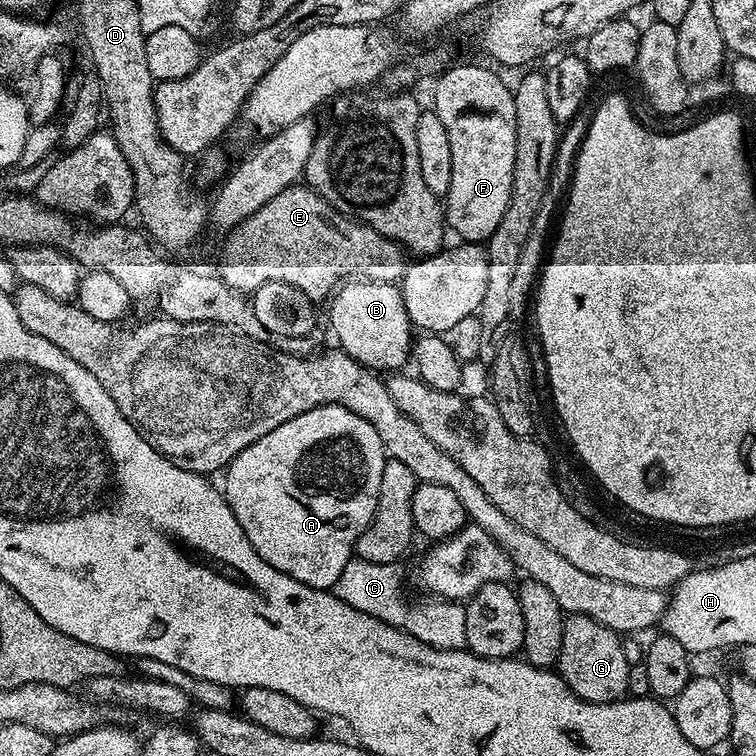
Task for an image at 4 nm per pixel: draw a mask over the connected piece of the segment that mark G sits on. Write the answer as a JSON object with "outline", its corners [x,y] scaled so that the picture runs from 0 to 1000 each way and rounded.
{"outline":[[[753,813],[746,821],[738,872],[738,893],[765,923],[787,931],[808,931],[831,921],[833,872],[820,853],[821,837],[779,815]]]}

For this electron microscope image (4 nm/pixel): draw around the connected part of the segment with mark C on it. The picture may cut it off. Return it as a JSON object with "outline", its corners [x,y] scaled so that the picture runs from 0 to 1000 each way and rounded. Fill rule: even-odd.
{"outline":[[[475,738],[458,743],[452,759],[447,759],[447,770],[438,783],[458,802],[468,802],[468,807],[479,807],[479,812],[489,812],[516,828],[529,831],[537,839],[553,844],[571,857],[585,860],[612,858],[616,853],[616,812],[614,799],[608,796],[574,796],[579,799],[556,799],[544,804],[529,790],[529,757],[524,746],[496,746]]]}

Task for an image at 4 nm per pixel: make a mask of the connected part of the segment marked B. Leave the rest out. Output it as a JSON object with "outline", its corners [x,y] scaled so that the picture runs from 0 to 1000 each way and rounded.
{"outline":[[[466,368],[443,382],[438,397],[439,403],[434,407],[434,418],[439,422],[439,439],[450,454],[446,456],[463,474],[468,474],[483,487],[491,487],[503,495],[522,493],[533,488],[529,485],[534,480],[541,480],[548,454],[548,430],[534,403],[533,385],[522,374],[508,376],[503,370]]]}

